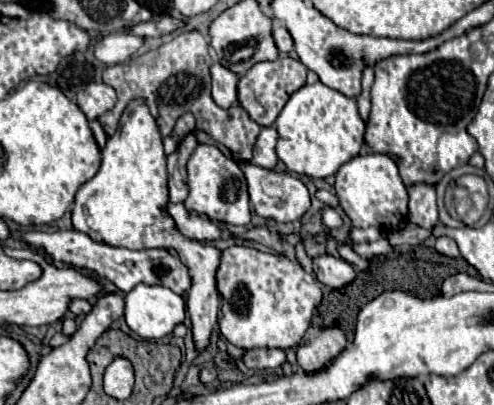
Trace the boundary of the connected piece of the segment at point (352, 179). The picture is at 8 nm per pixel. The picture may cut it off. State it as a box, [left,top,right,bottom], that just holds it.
[335,154,407,230]

